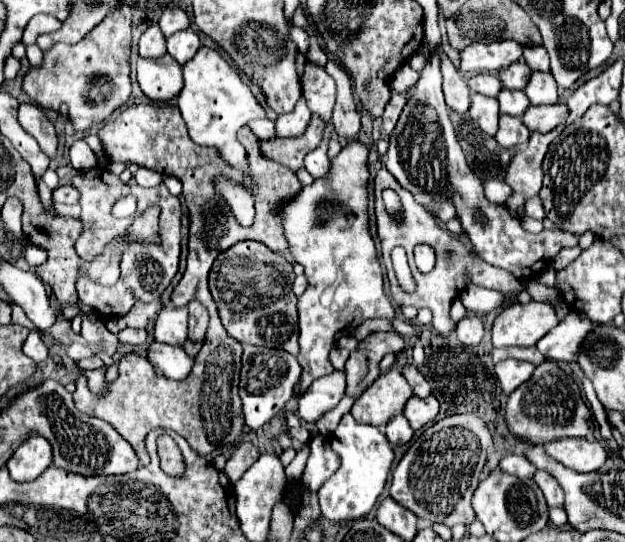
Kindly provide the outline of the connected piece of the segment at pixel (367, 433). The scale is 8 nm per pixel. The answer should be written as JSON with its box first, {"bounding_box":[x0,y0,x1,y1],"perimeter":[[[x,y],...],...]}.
{"bounding_box":[317,414,395,524],"perimeter":[[[345,414],[341,418],[337,430],[329,438],[329,444],[335,450],[335,454],[339,454],[341,466],[317,490],[321,514],[335,524],[347,520],[359,520],[373,508],[373,504],[377,502],[377,498],[385,488],[391,462],[395,458],[393,446],[391,442],[387,442],[387,436],[377,426],[359,424],[353,420],[351,414]]]}

